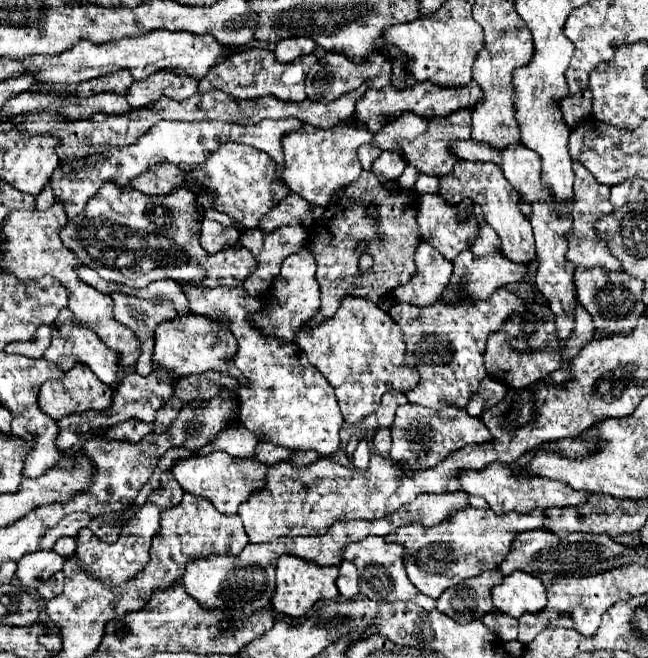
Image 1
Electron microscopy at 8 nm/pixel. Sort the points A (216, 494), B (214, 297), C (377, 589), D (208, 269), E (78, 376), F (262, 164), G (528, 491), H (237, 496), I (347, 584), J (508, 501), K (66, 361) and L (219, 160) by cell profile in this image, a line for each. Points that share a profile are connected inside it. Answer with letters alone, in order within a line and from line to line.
A H
B
C
D
E
F L
G J
I
K

